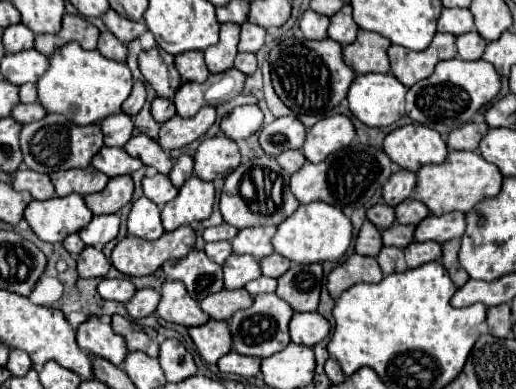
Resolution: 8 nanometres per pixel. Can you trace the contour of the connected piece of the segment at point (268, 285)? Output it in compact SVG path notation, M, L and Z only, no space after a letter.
M259 277L255 281L249 281L245 285L245 289L251 293L251 295L259 295L259 293L275 293L277 289L277 279L271 279L271 277Z

